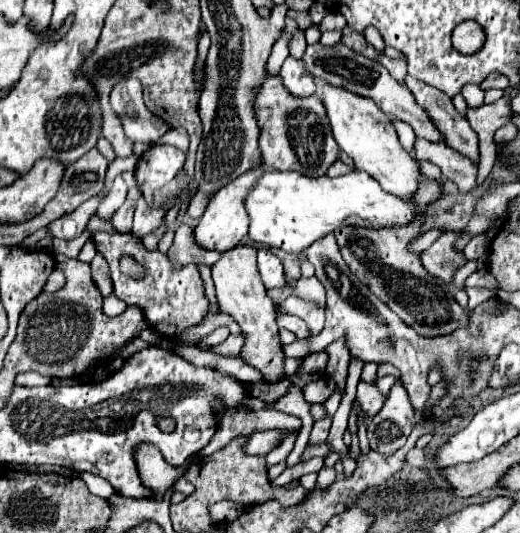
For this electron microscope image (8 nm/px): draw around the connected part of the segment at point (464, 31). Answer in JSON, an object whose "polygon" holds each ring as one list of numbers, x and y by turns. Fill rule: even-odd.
{"polygon":[[463,21,453,31,453,47,459,53,471,55,483,47,483,41,485,41,485,33,475,21]]}

